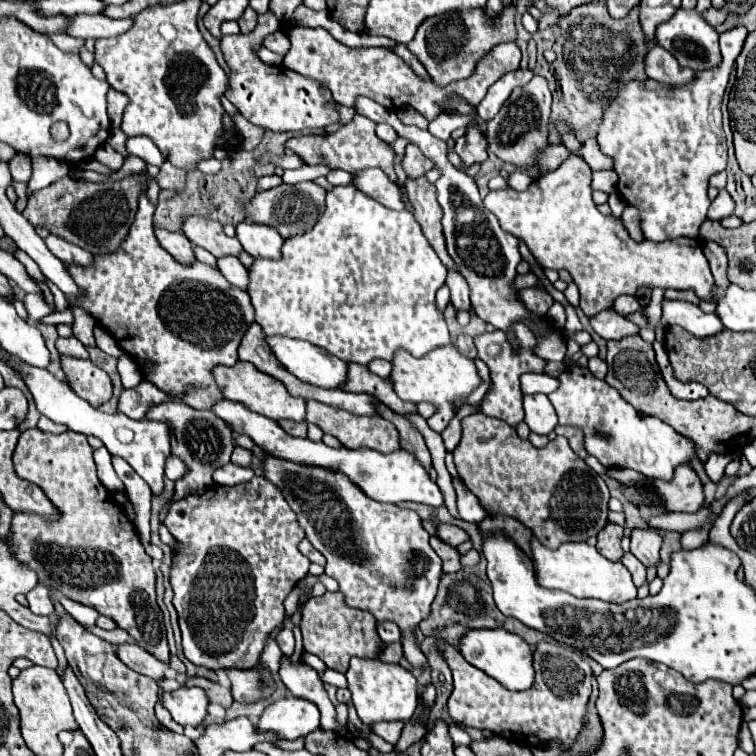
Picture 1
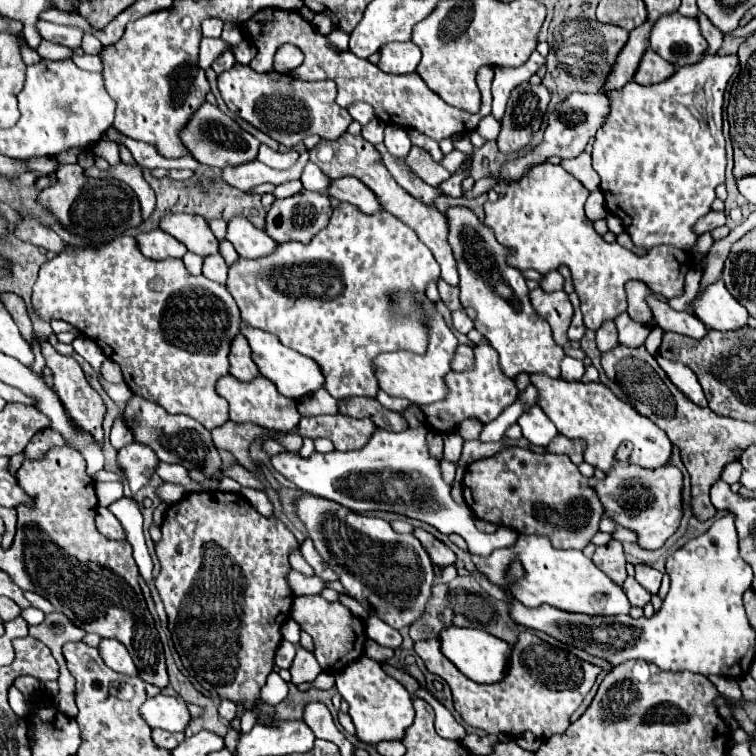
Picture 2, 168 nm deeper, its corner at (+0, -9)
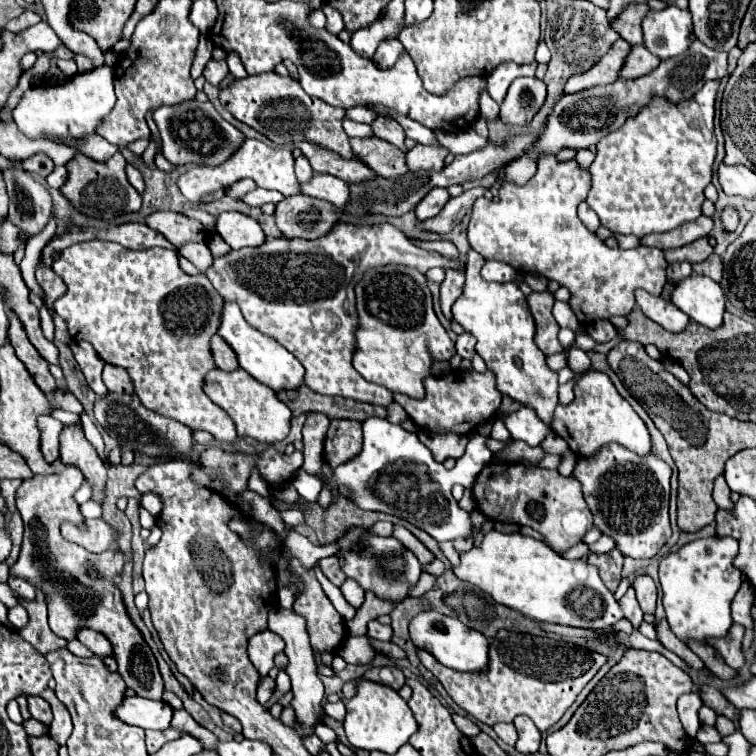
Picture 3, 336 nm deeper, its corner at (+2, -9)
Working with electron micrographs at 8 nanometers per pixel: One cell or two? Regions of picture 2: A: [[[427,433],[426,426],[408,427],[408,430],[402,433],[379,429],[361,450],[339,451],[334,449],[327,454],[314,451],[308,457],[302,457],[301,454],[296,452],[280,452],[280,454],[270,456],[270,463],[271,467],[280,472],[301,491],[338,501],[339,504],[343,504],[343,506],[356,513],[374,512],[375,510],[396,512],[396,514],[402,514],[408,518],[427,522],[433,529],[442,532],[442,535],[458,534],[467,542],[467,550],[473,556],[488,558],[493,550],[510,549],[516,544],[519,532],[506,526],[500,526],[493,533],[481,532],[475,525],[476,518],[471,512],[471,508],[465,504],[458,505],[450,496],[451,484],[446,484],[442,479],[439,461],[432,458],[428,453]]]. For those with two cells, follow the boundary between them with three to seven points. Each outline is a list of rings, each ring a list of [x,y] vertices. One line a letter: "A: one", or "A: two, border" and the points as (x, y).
A: one

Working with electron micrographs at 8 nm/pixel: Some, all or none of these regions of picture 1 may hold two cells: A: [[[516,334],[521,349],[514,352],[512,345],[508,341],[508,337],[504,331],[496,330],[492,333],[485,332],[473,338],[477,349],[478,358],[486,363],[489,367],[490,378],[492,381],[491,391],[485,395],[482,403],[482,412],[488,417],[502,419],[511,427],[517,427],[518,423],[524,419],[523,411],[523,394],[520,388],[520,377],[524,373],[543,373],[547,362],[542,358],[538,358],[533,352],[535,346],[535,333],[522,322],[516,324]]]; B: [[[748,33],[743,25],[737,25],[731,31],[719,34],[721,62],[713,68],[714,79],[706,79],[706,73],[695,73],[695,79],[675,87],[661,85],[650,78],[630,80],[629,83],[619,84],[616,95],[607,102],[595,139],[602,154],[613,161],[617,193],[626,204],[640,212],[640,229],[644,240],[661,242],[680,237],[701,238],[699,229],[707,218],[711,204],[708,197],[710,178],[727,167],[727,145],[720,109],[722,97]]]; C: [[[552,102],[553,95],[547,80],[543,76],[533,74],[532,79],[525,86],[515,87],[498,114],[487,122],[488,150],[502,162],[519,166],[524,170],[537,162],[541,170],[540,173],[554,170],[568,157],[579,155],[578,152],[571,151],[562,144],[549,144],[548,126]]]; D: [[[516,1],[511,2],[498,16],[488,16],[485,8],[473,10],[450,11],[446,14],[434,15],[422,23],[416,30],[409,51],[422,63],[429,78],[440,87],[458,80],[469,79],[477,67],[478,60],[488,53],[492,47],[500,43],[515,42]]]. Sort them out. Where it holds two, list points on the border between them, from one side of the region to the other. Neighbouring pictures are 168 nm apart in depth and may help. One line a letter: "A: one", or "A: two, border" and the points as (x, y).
A: one
B: one
C: one
D: one

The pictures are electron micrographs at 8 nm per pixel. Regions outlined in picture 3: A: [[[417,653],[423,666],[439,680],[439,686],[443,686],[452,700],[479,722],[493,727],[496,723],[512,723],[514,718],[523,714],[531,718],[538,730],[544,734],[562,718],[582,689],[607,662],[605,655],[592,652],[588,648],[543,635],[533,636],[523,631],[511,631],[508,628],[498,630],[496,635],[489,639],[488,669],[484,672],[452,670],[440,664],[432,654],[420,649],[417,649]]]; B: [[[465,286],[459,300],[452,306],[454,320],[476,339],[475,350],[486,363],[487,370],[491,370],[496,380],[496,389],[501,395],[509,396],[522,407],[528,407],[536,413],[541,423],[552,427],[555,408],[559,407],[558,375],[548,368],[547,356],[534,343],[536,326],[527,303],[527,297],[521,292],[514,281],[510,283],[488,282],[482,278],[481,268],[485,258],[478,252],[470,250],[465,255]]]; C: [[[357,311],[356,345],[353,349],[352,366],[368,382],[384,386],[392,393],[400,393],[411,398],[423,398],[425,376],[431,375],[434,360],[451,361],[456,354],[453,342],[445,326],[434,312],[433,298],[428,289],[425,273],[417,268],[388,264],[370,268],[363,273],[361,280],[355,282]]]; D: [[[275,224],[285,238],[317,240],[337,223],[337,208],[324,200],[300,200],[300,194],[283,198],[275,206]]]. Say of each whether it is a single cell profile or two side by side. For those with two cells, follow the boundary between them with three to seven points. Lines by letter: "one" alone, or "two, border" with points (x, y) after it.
A: one
B: one
C: one
D: one

